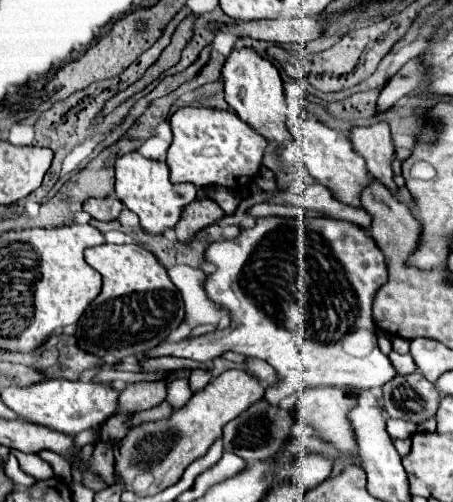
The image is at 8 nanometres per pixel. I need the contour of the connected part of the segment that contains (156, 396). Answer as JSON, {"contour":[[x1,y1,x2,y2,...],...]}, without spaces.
{"contour":[[140,382,128,384,120,394,120,412,150,410,166,400,166,382]]}

